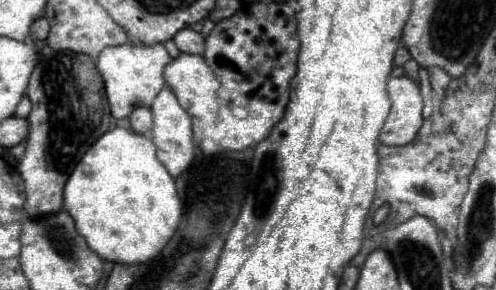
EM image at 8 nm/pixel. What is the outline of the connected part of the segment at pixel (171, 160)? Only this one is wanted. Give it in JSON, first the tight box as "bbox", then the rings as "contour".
{"bbox":[151,88,195,178],"contour":[[[163,88],[155,102],[151,104],[151,114],[153,114],[153,130],[151,130],[151,140],[157,146],[157,158],[161,164],[167,168],[167,172],[177,178],[181,176],[189,164],[195,158],[195,148],[193,148],[193,132],[191,132],[191,118],[189,114],[179,106],[177,98],[169,88]]]}

